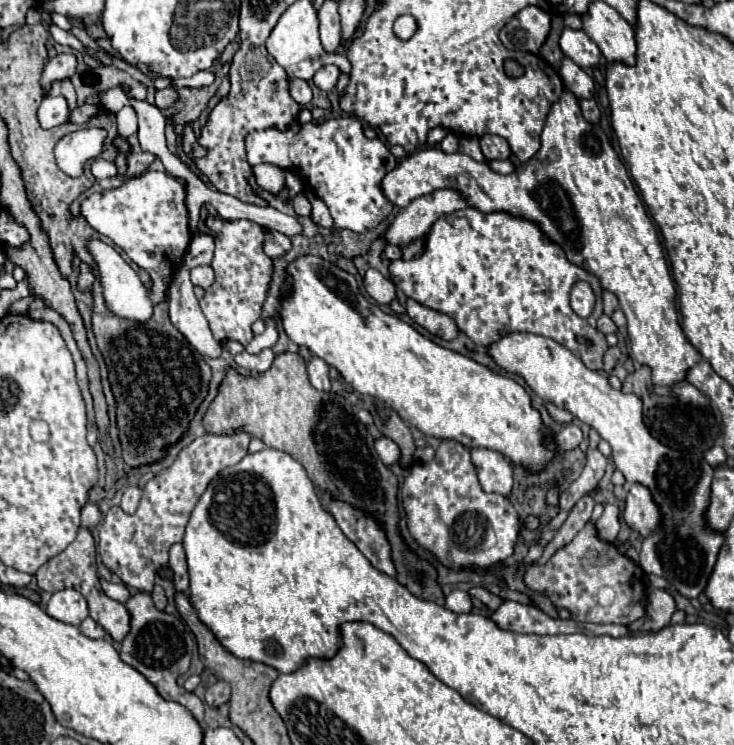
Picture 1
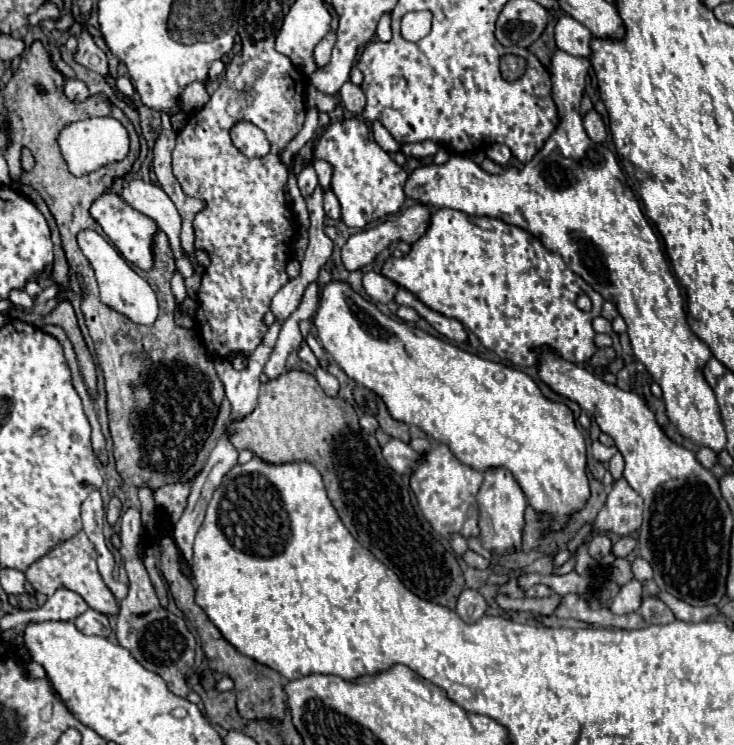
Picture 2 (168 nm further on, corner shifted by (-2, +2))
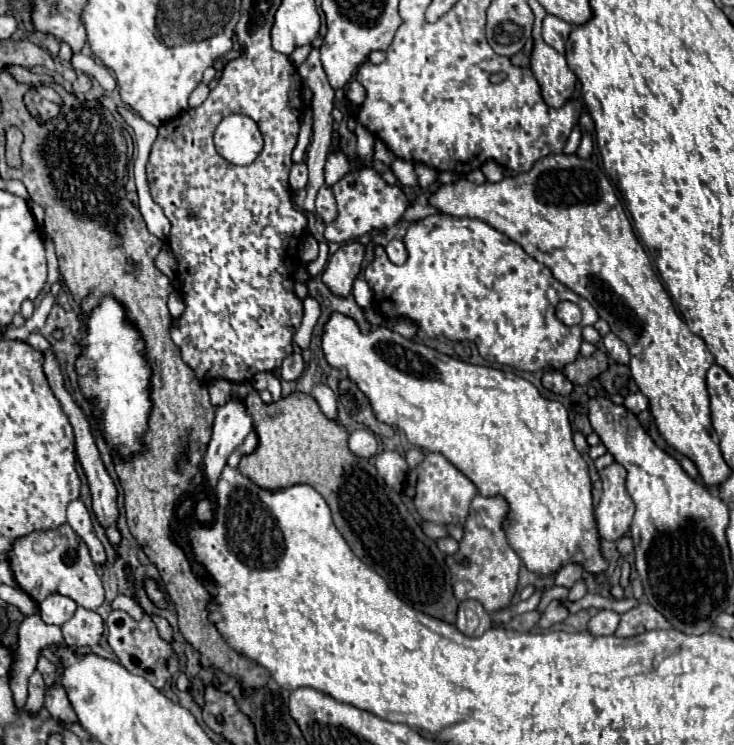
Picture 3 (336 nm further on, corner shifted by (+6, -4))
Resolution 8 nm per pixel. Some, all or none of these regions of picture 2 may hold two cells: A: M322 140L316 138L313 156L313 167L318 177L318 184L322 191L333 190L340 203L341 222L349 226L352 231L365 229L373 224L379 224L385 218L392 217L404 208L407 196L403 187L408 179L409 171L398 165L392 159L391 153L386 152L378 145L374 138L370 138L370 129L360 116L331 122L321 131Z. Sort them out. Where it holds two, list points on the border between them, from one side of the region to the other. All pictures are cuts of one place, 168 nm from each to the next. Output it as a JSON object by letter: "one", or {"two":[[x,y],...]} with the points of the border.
{"A":{"two":[[313,161],[321,159],[331,167],[331,188]]}}

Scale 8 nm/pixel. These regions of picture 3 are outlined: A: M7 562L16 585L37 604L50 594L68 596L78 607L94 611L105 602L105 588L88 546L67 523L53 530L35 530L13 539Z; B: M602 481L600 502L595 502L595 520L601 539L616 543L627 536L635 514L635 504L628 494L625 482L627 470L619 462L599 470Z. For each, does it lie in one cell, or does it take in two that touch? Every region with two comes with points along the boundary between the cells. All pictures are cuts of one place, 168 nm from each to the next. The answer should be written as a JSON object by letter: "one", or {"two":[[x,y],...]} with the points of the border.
{"A":"one","B":"one"}

